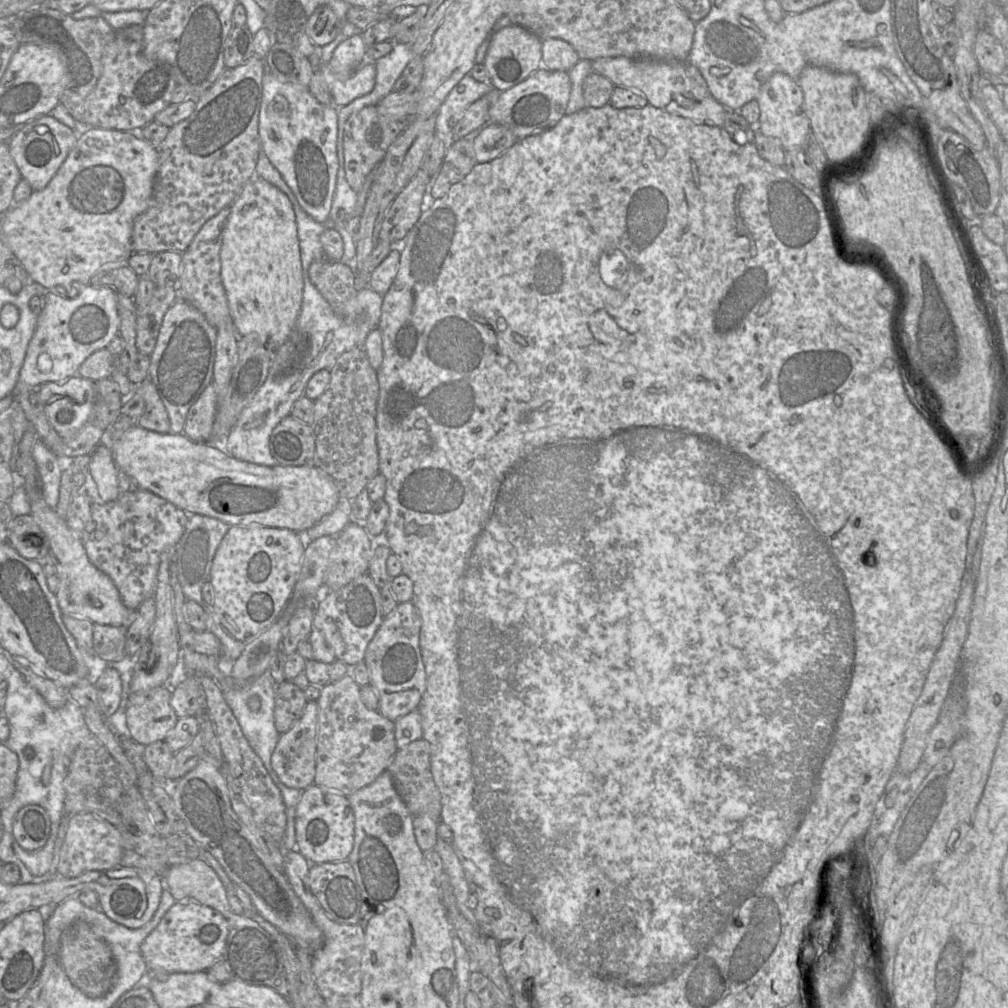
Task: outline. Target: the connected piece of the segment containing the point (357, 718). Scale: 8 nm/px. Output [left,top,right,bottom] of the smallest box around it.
[314,676,399,796]

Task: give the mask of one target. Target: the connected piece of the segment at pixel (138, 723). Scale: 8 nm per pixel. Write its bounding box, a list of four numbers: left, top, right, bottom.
[126,686,179,746]

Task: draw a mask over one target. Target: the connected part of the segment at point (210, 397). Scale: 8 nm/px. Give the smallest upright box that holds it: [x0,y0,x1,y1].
[182,383,217,443]

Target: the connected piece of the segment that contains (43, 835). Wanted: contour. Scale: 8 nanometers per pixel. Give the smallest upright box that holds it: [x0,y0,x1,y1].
[13,805,50,851]

